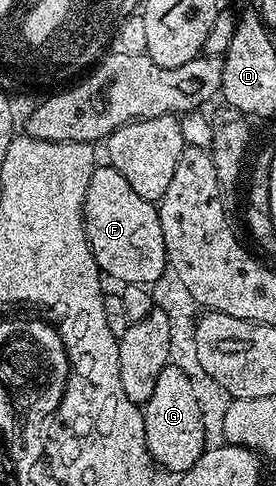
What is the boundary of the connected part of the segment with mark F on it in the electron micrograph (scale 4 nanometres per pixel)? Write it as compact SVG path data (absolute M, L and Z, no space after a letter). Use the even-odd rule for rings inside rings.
M108 164L98 165L94 170L91 180L87 184L85 193L85 203L83 204L85 213L85 235L89 241L91 252L97 261L102 275L118 278L118 283L128 284L140 282L142 284L154 284L167 274L167 263L165 261L165 245L163 244L163 228L159 224L157 207L152 202L143 200L114 166Z

